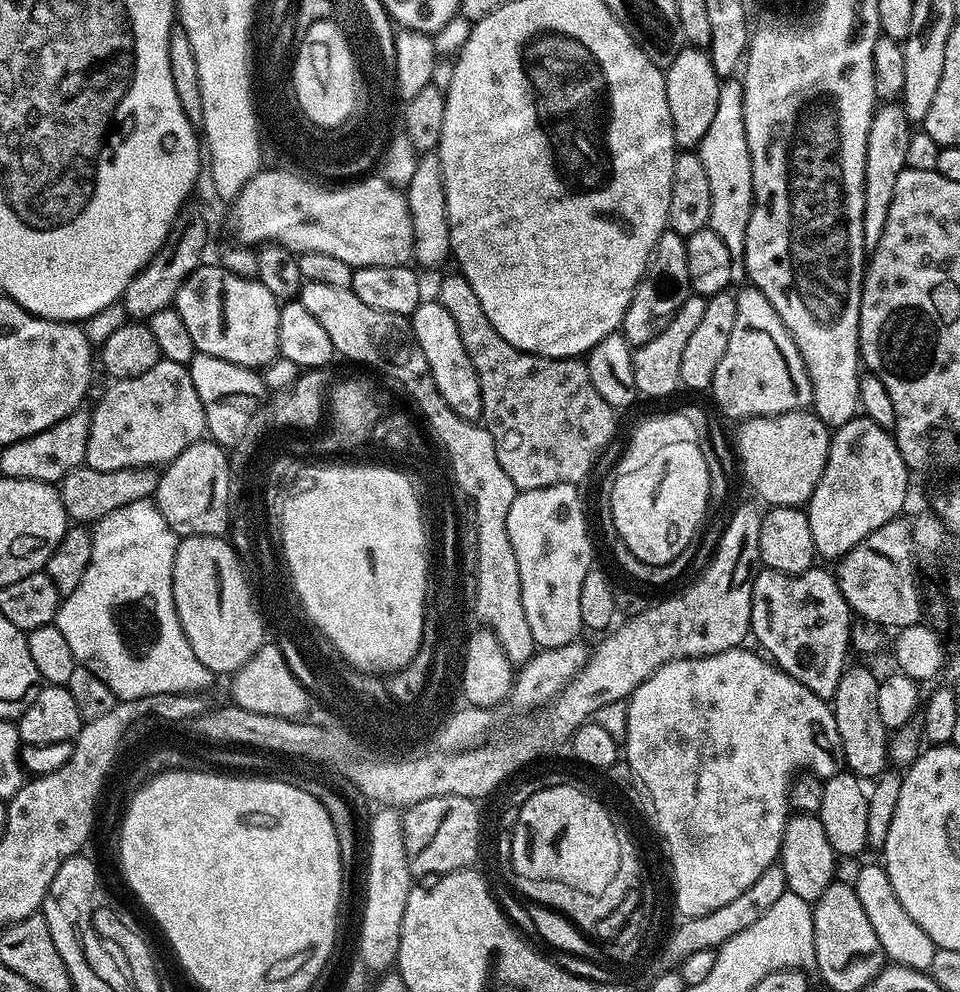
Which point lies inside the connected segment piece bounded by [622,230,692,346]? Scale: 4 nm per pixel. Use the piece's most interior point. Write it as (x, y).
(665, 285)

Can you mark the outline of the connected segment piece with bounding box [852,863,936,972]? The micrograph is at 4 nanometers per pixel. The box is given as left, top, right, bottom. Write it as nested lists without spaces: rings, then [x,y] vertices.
[[[876,863],[876,865],[868,864],[862,867],[856,878],[853,878],[852,885],[874,932],[878,936],[885,957],[891,963],[899,964],[903,968],[929,971],[933,964],[933,954],[936,951],[935,944],[930,936],[906,914],[905,908],[894,894],[894,888],[890,884],[889,876],[883,865]]]

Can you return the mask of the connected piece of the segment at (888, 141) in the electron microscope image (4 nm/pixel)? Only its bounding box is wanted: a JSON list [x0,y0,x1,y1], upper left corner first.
[862,106,910,246]

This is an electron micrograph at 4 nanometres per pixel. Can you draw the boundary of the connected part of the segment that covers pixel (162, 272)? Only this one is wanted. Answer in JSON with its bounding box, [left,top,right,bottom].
[122,211,208,322]

